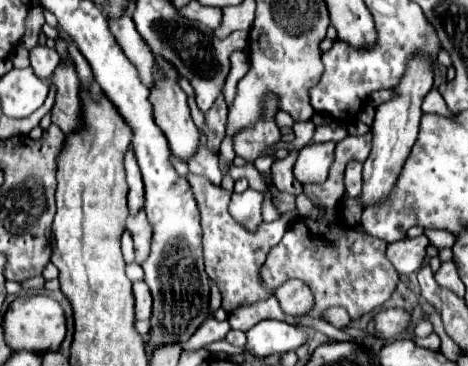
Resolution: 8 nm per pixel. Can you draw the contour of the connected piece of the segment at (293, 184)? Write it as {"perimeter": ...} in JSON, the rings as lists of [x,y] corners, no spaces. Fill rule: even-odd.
{"perimeter":[[[290,152],[288,158],[276,160],[272,164],[272,180],[274,180],[274,186],[280,192],[288,192],[288,194],[294,194],[294,196],[302,194],[302,184],[292,174],[292,166],[294,166],[296,156],[298,156],[296,152]]]}

